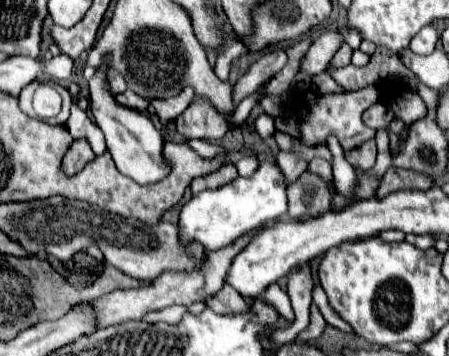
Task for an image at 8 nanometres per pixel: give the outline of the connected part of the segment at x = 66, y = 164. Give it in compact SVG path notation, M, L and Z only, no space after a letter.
M75 139L73 145L69 147L69 151L65 153L63 157L63 163L61 163L61 171L65 175L75 175L77 171L81 171L85 167L87 161L91 161L95 155L89 147L89 143L85 139Z

